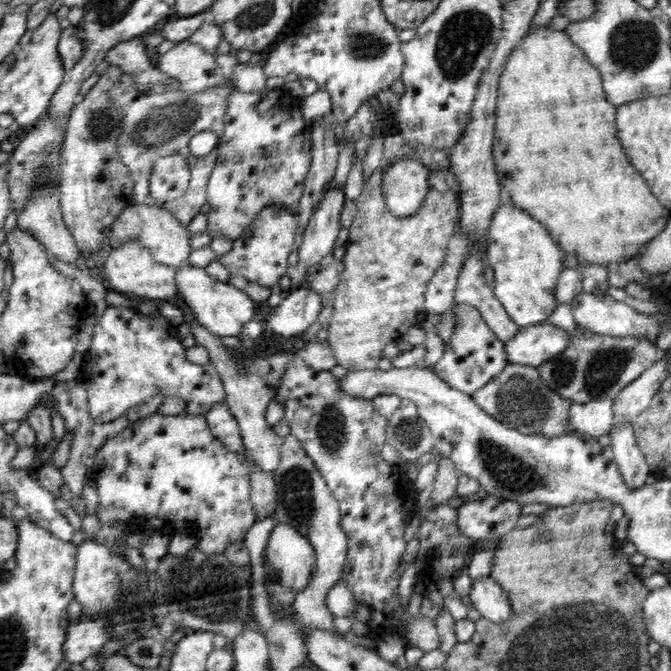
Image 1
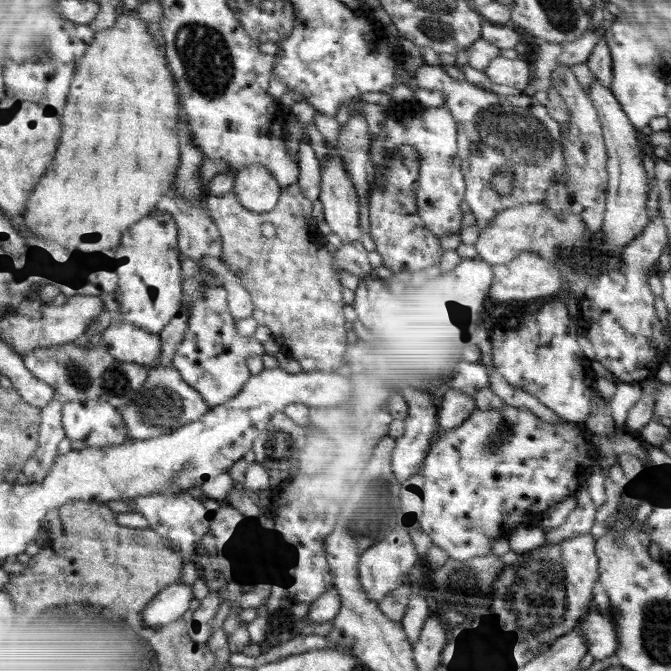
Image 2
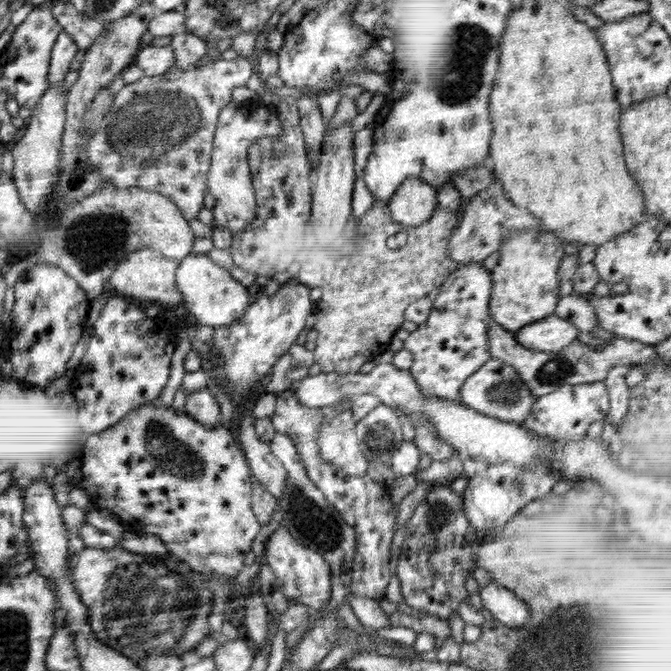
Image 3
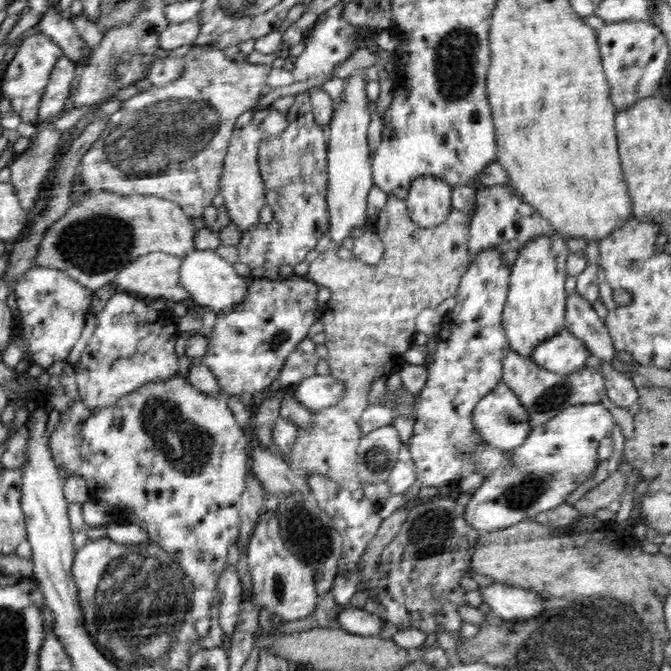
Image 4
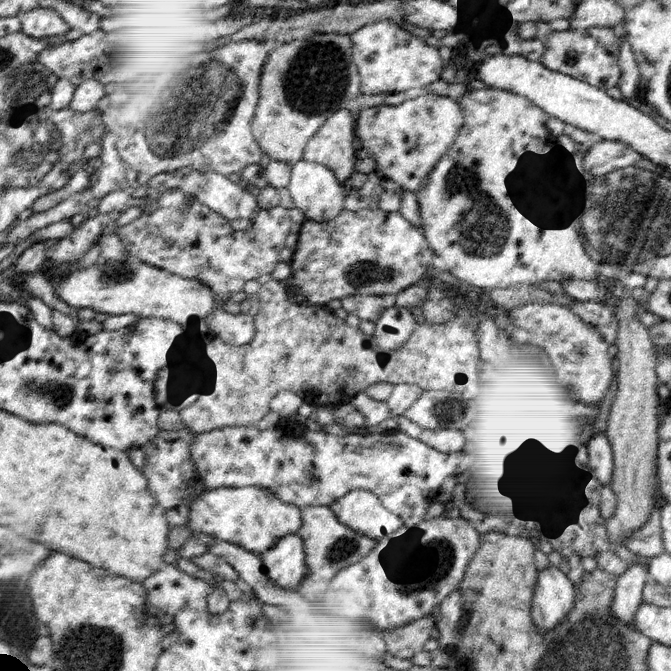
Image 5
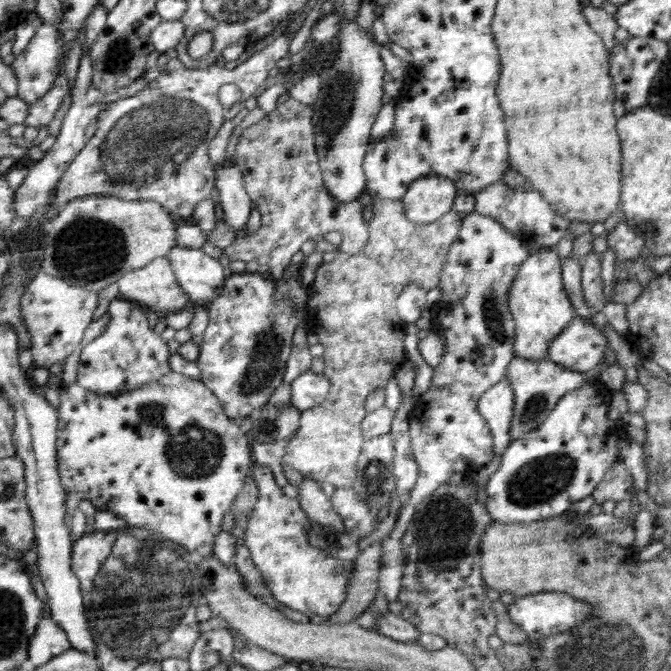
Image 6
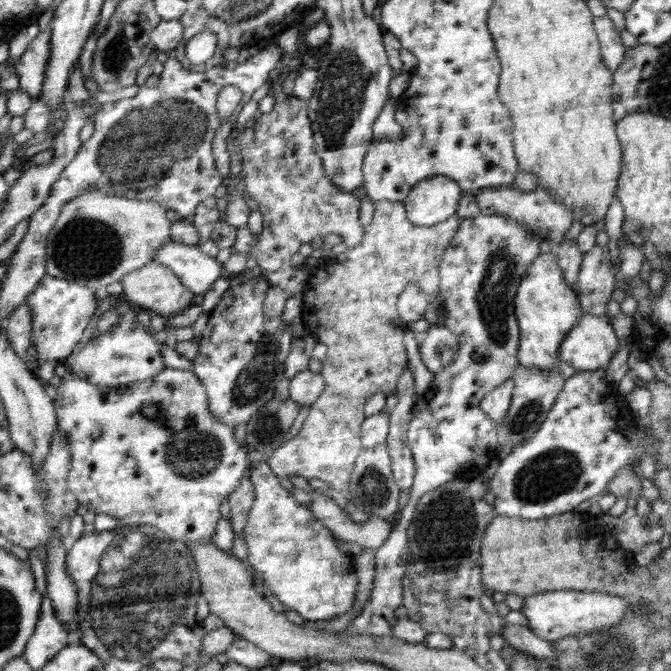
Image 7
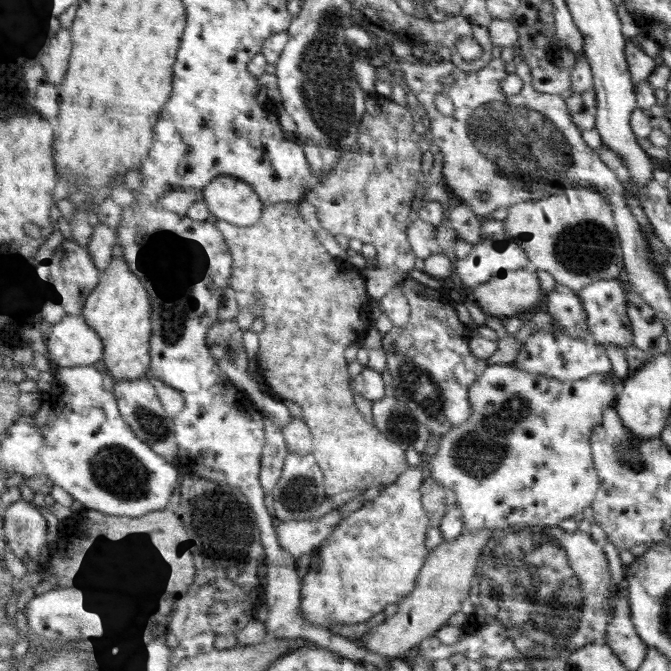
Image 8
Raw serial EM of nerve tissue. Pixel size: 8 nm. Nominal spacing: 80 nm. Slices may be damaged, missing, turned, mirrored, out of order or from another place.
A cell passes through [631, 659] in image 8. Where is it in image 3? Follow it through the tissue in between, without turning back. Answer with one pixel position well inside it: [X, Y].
[63, 658]

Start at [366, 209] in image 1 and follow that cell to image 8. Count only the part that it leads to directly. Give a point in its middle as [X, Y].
[313, 306]

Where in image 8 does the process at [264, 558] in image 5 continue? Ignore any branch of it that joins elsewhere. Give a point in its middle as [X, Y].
[70, 343]

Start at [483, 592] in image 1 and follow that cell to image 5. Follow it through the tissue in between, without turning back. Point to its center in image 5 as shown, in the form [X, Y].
[555, 595]

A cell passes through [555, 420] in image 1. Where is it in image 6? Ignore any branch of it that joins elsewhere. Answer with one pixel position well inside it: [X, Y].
[497, 404]

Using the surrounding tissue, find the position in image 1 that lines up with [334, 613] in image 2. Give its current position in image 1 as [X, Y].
[338, 612]

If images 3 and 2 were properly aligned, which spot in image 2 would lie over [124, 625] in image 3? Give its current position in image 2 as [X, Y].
[553, 614]

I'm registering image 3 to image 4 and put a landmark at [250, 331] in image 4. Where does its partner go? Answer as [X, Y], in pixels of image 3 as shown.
[242, 341]

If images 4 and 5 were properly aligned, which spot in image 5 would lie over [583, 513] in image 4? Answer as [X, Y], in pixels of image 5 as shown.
[443, 621]

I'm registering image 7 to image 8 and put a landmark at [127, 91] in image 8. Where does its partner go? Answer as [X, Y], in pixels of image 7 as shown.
[543, 91]

